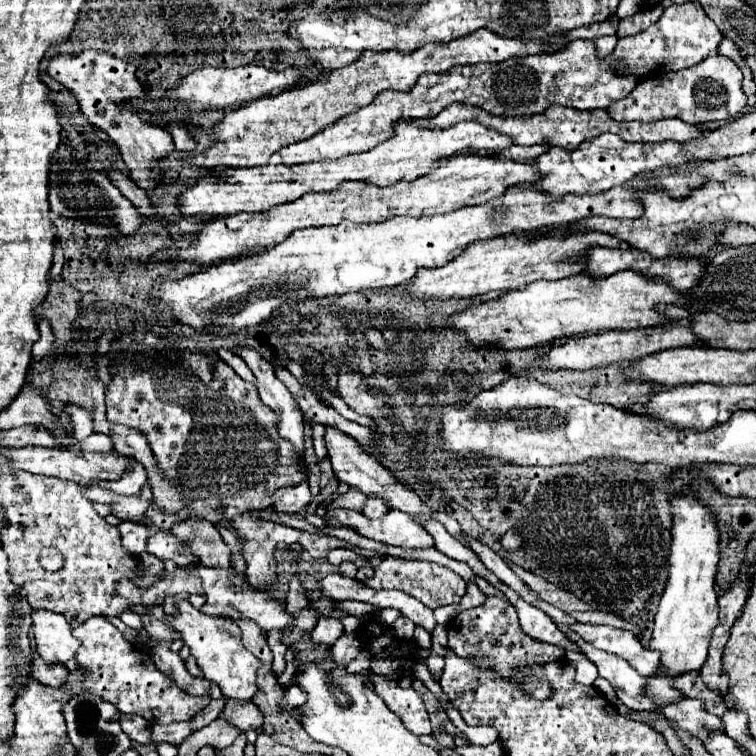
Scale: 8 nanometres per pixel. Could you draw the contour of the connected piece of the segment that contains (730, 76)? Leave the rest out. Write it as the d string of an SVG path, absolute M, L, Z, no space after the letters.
M712 56L692 68L680 72L664 72L642 80L626 98L610 104L608 114L618 120L660 120L660 118L680 118L688 124L706 124L712 120L726 120L726 116L740 114L746 106L746 94L740 88L742 72L740 68L724 58Z

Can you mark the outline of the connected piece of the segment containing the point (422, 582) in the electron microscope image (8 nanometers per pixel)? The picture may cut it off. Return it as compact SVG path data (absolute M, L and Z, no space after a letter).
M386 558L380 566L376 566L376 574L372 580L366 582L376 590L402 590L410 596L418 596L418 600L432 610L450 604L458 604L466 592L466 582L456 572L434 564L434 562L418 562L418 560L400 560L400 558Z

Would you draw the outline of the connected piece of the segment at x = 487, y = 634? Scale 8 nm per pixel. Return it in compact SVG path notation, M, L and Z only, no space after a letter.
M486 596L486 600L470 610L462 610L448 624L448 648L456 652L460 658L488 658L488 668L492 668L502 680L516 684L522 692L526 692L534 700L548 700L552 694L552 686L544 678L536 678L530 672L520 674L530 668L530 664L548 664L554 660L564 660L564 650L552 644L536 642L526 636L518 624L516 608L510 602L498 596Z

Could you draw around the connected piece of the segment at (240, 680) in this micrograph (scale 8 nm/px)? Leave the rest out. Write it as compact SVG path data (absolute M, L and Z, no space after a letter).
M188 600L176 602L176 610L178 616L164 616L164 622L168 622L172 630L182 634L182 642L190 648L190 654L204 670L204 678L218 684L226 698L252 700L252 696L258 692L256 672L260 668L260 662L244 648L240 628L228 618L216 618L196 610Z

